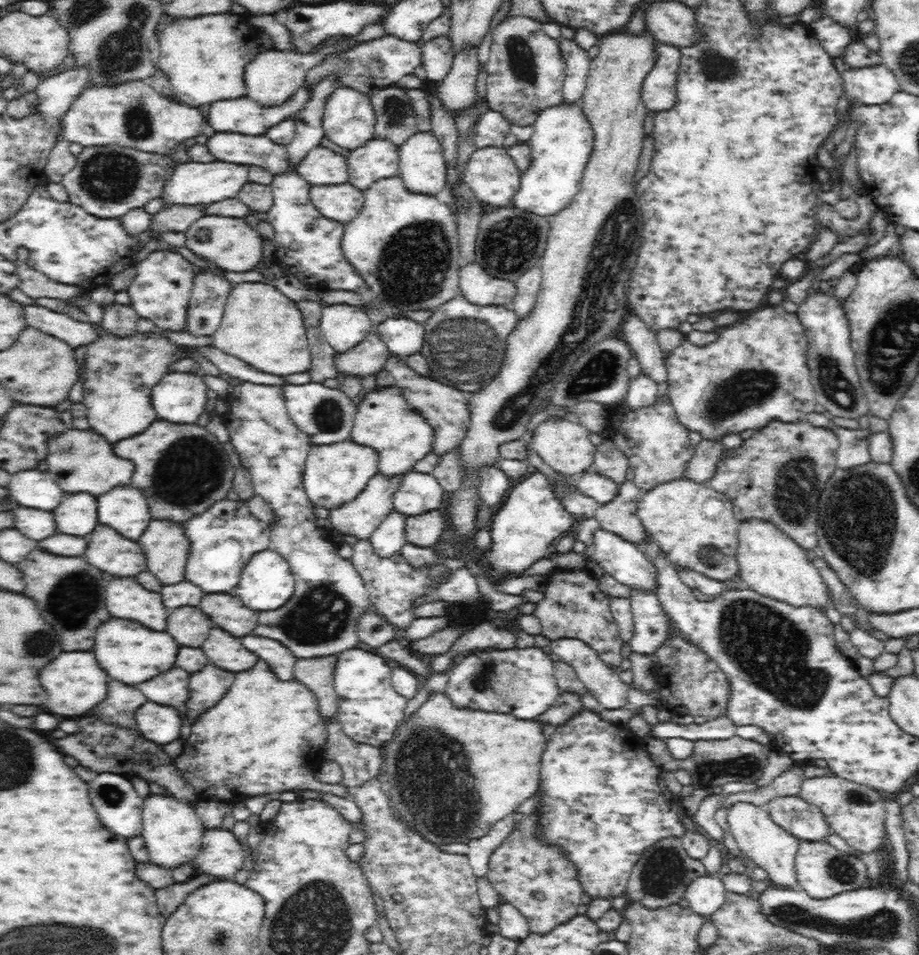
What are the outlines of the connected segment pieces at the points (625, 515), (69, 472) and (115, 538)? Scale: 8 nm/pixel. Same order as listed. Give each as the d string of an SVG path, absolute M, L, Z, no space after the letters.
M634 481L621 483L614 500L599 505L595 512L600 528L636 545L645 542L648 534L636 513L642 493L643 490Z
M66 429L57 438L50 439L48 444L50 446L45 458L48 472L64 492L90 492L100 496L100 492L108 492L114 486L130 484L134 468L130 468L126 460L118 460L114 456L112 443L106 442L102 435L91 429Z
M100 524L92 534L86 536L86 540L86 558L92 566L102 568L114 576L136 576L146 570L146 556L142 556L138 542L118 536L114 528Z

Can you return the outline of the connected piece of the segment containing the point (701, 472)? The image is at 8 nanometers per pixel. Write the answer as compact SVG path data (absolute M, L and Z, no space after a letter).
M701 440L695 447L694 456L688 462L688 472L683 477L707 484L715 475L716 465L724 450L724 444L720 441Z

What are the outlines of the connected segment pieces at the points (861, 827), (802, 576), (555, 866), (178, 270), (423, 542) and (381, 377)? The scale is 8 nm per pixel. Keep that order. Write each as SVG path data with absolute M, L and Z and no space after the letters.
M827 774L804 780L799 798L817 806L824 813L831 832L844 838L852 849L869 853L886 842L884 807L886 800L878 790Z
M750 518L739 522L738 568L743 586L762 596L792 605L828 606L827 585L819 570L806 557L806 550L792 540L777 525Z
M539 812L520 817L512 832L490 854L487 879L494 890L516 907L529 922L530 932L546 933L565 924L586 904L575 864L559 850L539 838Z
M162 250L150 253L147 258L137 264L136 276L134 276L127 289L131 300L131 308L140 318L152 320L158 330L171 330L172 332L186 331L187 311L196 270L197 268L178 252Z
M438 509L421 515L407 516L405 523L408 543L424 548L431 547L446 530L446 516L442 515L442 511Z
M394 354L389 356L384 368L376 375L375 390L381 390L384 387L398 387L398 390L402 391L402 395L406 397L406 402L410 403L410 407L418 411L418 414L422 415L422 418L426 419L426 422L434 429L432 446L436 455L446 455L458 448L458 444L462 442L470 426L469 393L442 384L432 377L420 376L406 364L404 358L399 358Z

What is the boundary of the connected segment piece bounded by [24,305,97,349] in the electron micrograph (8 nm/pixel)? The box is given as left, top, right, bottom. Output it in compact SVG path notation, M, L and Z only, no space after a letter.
M24 306L28 327L48 333L72 348L88 346L97 339L97 332L89 322L81 322L60 312L53 312L40 306Z

